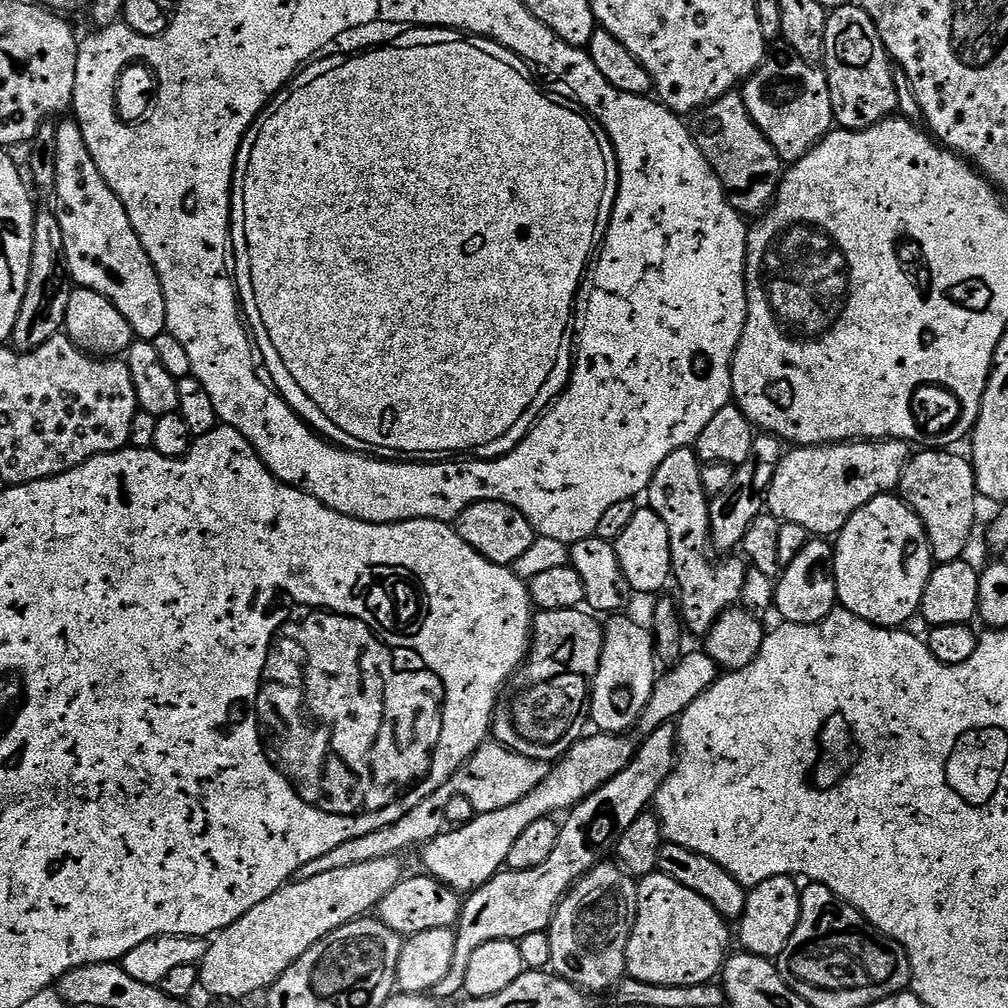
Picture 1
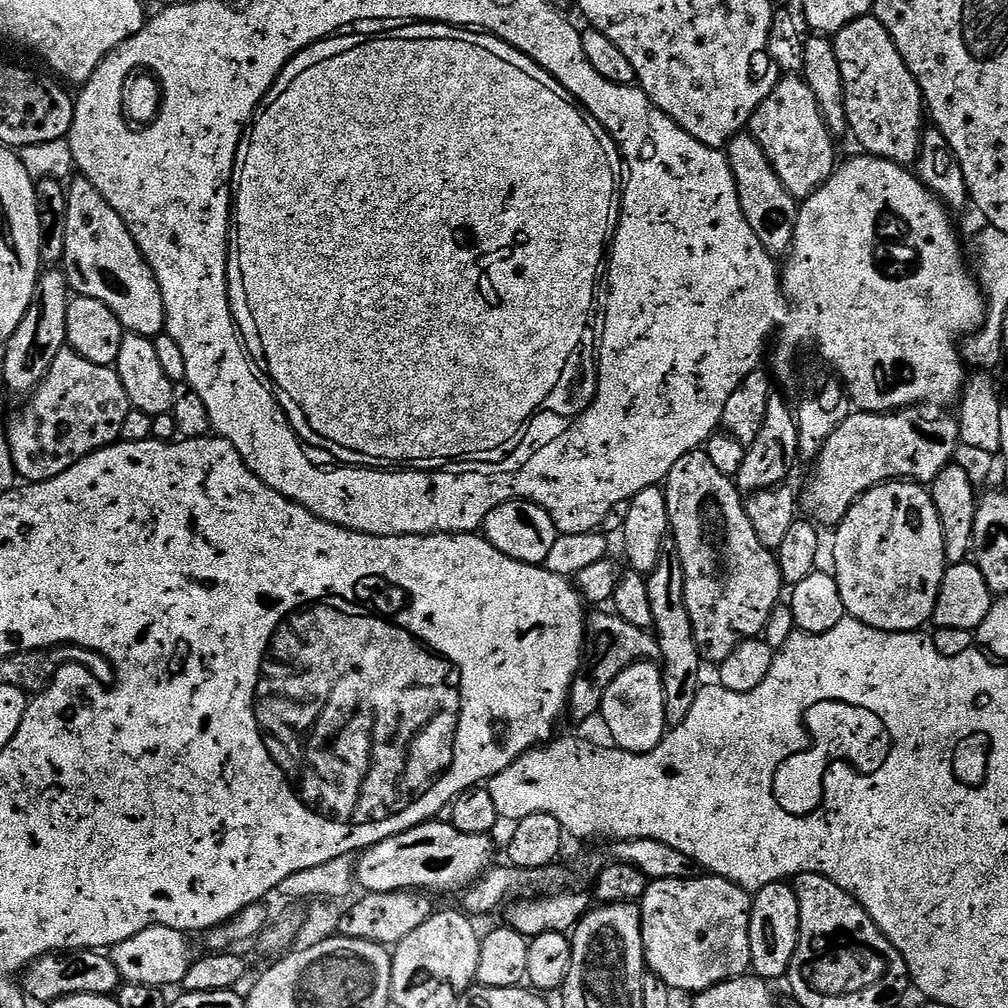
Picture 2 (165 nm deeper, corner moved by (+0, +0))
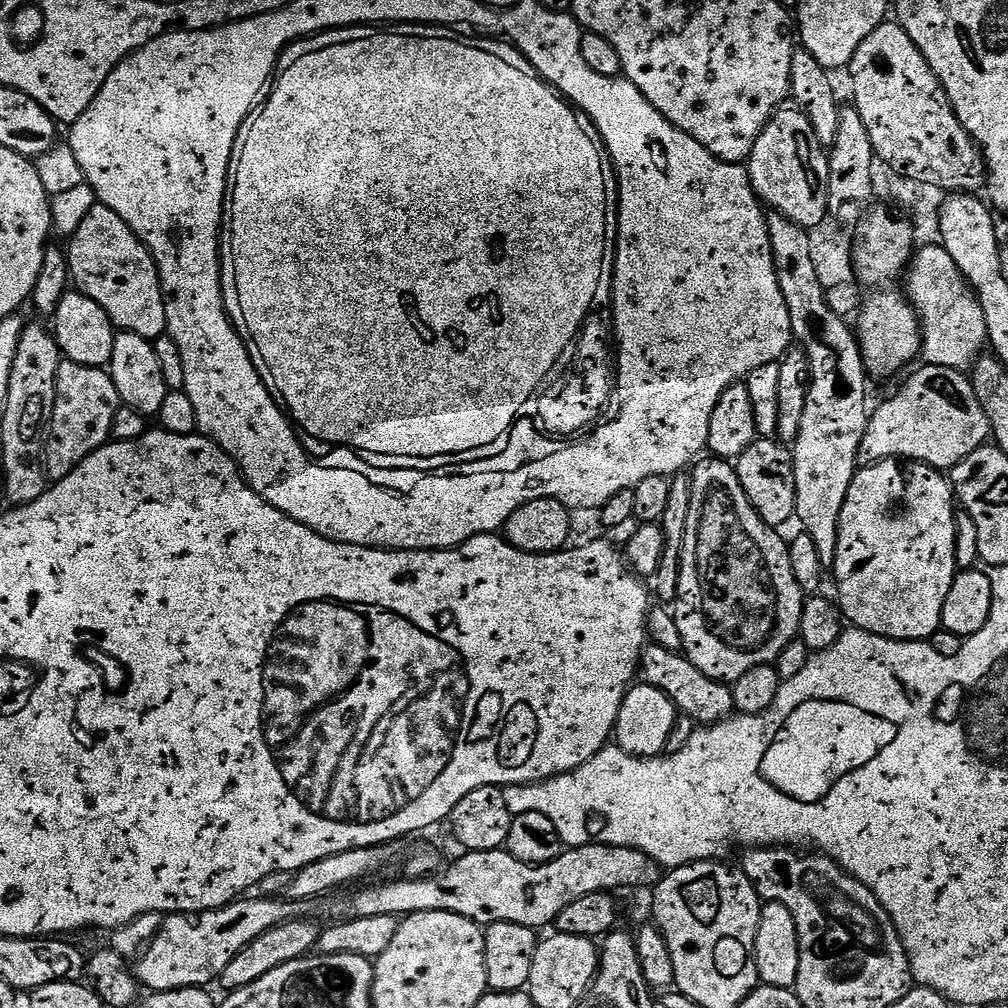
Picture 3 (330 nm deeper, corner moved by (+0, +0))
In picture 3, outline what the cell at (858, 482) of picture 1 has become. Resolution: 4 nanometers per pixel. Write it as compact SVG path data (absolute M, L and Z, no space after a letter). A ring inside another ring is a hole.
M925 363L922 368L918 369L908 381L900 388L897 396L892 396L880 409L873 411L868 417L868 429L862 438L862 446L860 447L859 463L867 466L869 464L879 464L882 460L901 460L904 462L919 462L921 464L929 464L937 470L950 470L958 462L966 459L971 452L985 447L986 441L989 439L990 431L986 414L983 412L982 406L979 405L978 397L974 392L974 386L971 379L959 368L947 368L946 366L936 366Z

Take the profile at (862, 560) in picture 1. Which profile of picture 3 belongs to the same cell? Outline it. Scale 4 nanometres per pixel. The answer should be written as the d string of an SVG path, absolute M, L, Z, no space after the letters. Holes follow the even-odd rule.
M882 460L879 464L861 467L852 479L850 490L846 494L846 502L842 506L842 514L838 522L838 546L836 547L836 592L840 595L838 607L847 623L853 628L861 628L870 634L885 636L891 640L931 641L935 632L941 631L942 606L946 606L946 594L950 594L950 586L958 571L956 566L956 517L958 504L954 499L954 489L949 477L943 471L932 468L929 464L913 463L912 476L904 468L900 460Z

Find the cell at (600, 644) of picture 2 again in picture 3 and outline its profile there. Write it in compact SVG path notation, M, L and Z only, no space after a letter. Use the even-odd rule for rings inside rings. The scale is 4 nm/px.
M649 643L642 657L642 680L662 689L672 699L677 713L695 720L697 725L716 724L733 715L731 687L719 684L714 678L706 678L706 674L702 674L702 670L698 670L698 666L691 664L687 656L680 652Z

